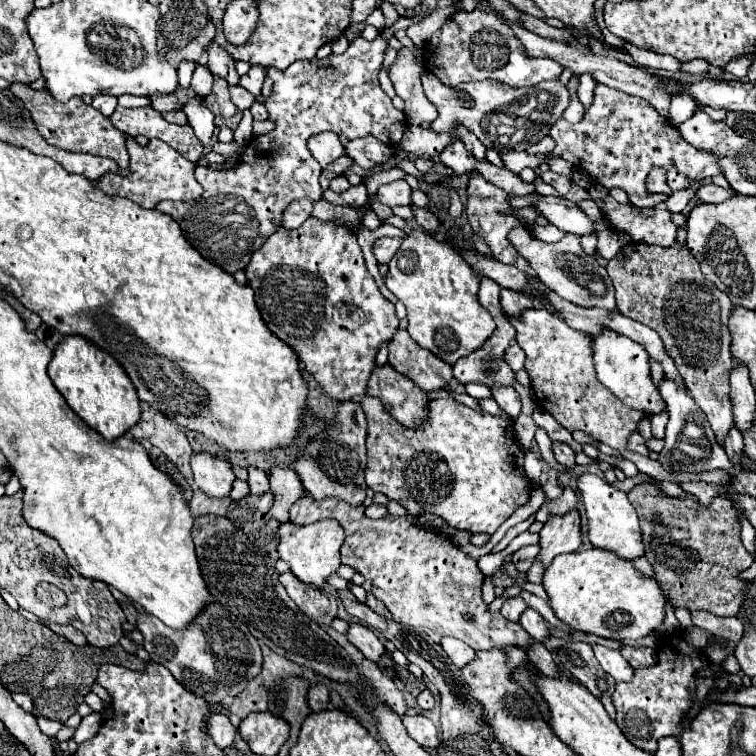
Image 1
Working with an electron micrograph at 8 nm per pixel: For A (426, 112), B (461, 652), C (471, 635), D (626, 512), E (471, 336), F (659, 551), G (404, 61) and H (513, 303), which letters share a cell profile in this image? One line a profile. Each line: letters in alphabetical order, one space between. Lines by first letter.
A G
B
C
D
E
F
H

